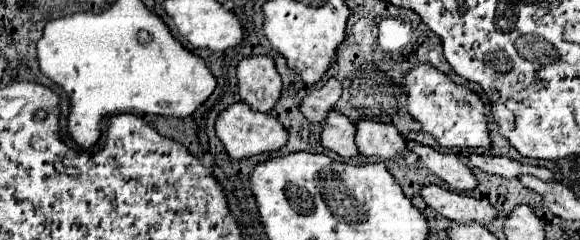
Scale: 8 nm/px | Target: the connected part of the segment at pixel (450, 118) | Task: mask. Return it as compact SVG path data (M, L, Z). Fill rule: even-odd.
M416 64L404 80L402 88L406 92L406 106L414 120L422 124L422 130L428 132L440 146L448 148L488 148L488 120L484 114L484 104L480 96L456 82L452 82L440 70L434 70L430 64Z

